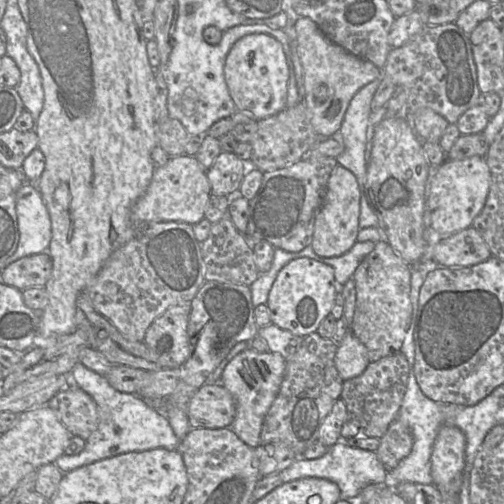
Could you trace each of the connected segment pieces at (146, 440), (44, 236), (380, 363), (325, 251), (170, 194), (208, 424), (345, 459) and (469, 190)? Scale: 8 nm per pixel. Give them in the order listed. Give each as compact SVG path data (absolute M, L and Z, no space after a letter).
M78 362L70 373L71 383L88 393L98 407L100 421L97 429L86 440L84 450L78 455L58 457L56 466L68 473L82 466L129 452L148 451L156 448L178 450L180 441L167 417L150 406L136 394L123 393L111 386L105 376L88 369Z
M24 182L16 193L16 214L19 242L6 265L34 254L47 251L51 237L51 220L37 182Z
M397 351L370 363L361 375L345 380L340 398L346 405L347 417L341 429L341 437L380 439L398 416L408 377L408 361L401 351Z
M337 165L330 174L322 205L316 214L310 246L321 257L337 257L349 251L359 232L360 189L355 175Z
M183 154L170 157L168 162L155 168L149 186L133 207L133 225L136 222L177 221L195 225L205 215L211 192L206 171L195 156Z
M204 384L190 399L188 418L191 429L230 427L236 416L236 401L221 384Z
M336 443L329 447L324 456L311 460L298 458L293 464L279 474L284 483L308 477L329 480L337 484L341 491L341 498L354 501L358 499L365 487L372 484L384 484L387 471L378 460L374 451Z
M485 157L445 160L437 167L426 198L424 211L426 228L433 229L443 238L471 227L473 220L484 207L490 180L490 170Z

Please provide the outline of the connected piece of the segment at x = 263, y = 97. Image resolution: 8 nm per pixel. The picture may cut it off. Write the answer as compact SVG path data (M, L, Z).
M256 33L239 39L226 57L224 77L237 111L262 120L286 108L289 67L282 44L271 35Z

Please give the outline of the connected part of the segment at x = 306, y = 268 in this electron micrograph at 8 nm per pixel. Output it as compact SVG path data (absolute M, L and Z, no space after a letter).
M311 258L291 260L278 272L268 295L266 305L269 308L271 323L301 337L316 332L320 323L331 313L338 288L331 266Z

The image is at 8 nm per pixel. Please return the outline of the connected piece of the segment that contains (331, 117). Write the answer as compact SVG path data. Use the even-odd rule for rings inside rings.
M308 17L298 18L295 31L304 73L303 102L310 112L310 121L315 131L320 136L329 138L339 132L348 105L356 92L373 80L382 78L382 69L335 44ZM319 85L327 87L324 102L317 102L314 97L314 90Z

